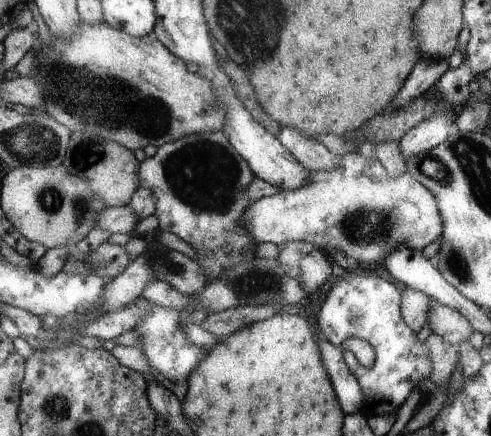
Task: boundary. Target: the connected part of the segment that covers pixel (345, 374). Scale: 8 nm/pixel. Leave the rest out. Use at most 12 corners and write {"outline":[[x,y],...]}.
{"outline":[[318,332],[320,353],[344,413],[365,407],[356,377]]}

